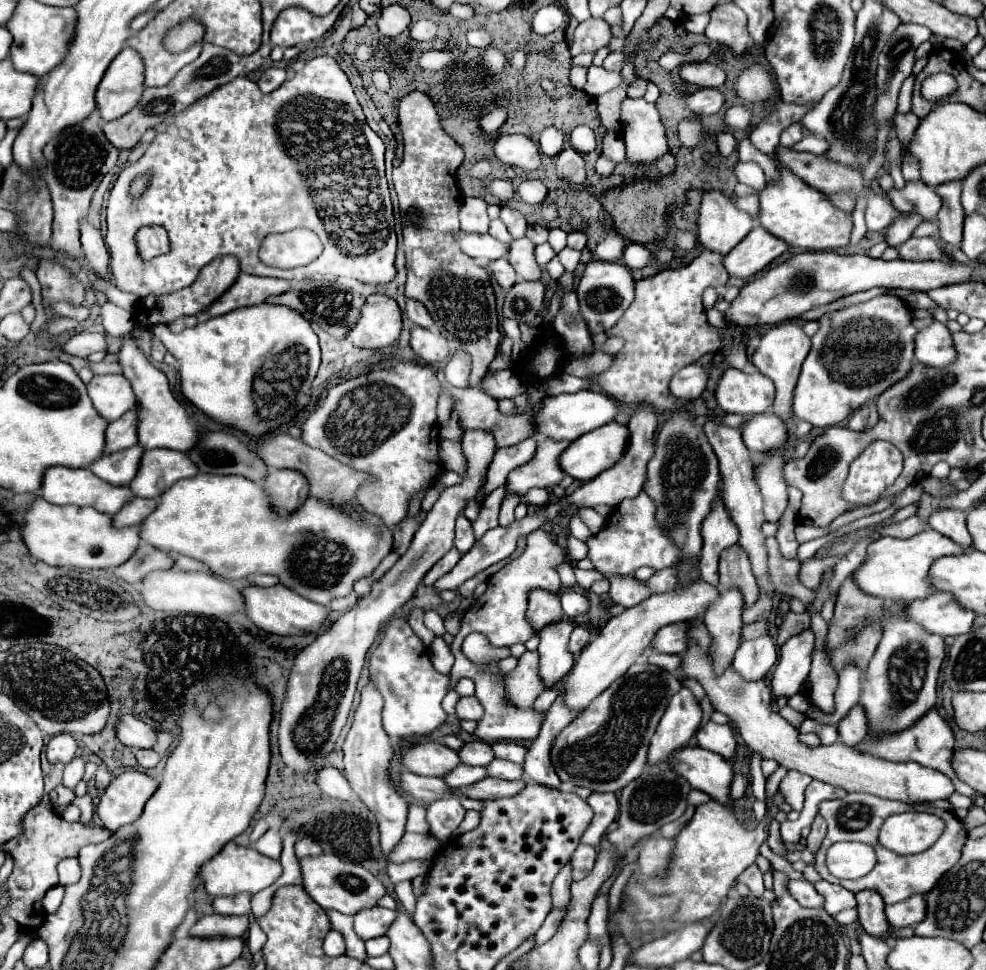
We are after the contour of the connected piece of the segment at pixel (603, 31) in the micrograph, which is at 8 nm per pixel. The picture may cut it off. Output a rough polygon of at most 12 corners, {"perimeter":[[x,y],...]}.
{"perimeter":[[587,19],[573,33],[571,55],[607,47],[605,19]]}

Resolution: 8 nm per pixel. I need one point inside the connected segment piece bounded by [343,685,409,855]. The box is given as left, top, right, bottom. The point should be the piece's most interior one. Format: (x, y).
(367, 749)

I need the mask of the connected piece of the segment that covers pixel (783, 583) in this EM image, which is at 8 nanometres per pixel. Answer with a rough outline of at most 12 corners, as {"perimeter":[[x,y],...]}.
{"perimeter":[[767,539],[769,571],[779,593],[795,595],[811,609],[815,589],[799,581],[797,559],[785,559]]}

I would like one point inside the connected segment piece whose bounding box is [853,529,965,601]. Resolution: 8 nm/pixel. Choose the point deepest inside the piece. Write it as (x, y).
(894, 569)

